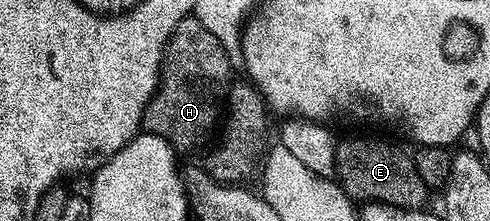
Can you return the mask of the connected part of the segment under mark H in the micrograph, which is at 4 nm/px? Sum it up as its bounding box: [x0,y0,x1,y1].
[141,16,231,148]

